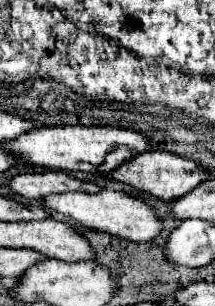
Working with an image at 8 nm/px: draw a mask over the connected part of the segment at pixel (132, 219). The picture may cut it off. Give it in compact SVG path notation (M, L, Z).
M101 190L97 194L87 194L87 192L51 194L51 196L43 198L43 206L51 212L69 216L73 222L81 224L87 230L105 232L105 234L111 234L111 236L117 236L123 240L131 240L131 242L151 240L161 230L161 220L155 214L155 210L151 210L143 200L131 198L119 190Z

